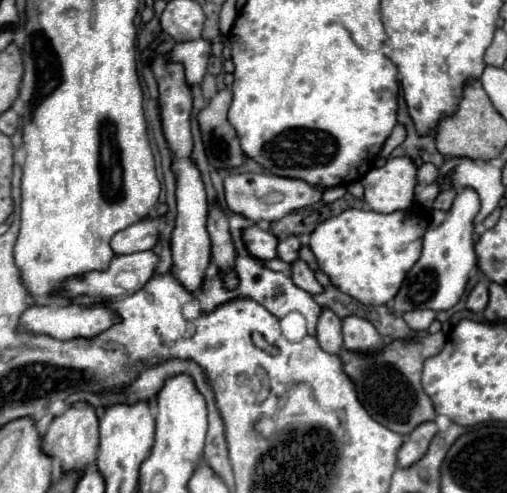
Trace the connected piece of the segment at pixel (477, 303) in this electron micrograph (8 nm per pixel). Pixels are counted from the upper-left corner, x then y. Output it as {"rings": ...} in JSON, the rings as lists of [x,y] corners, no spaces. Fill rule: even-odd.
{"rings":[[[478,282],[472,292],[468,294],[466,308],[472,312],[482,312],[488,304],[488,282]]]}

